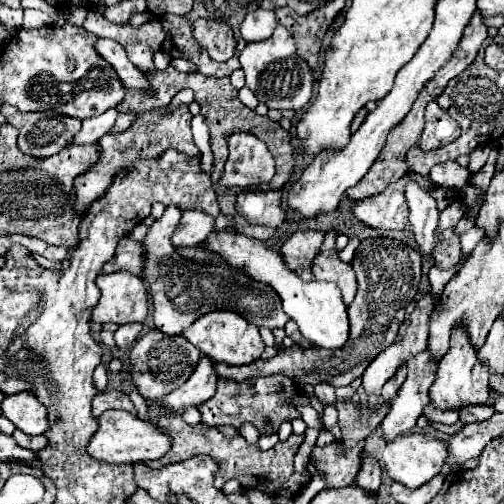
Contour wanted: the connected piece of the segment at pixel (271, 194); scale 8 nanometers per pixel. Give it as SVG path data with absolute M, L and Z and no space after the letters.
M245 191L237 199L237 211L249 219L251 225L271 225L279 227L287 219L287 211L281 207L281 191Z

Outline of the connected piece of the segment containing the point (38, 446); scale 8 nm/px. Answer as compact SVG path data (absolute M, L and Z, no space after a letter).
M15 431L13 437L15 437L15 441L17 441L19 445L23 445L25 449L31 449L31 451L35 451L35 453L41 451L41 449L47 445L47 437L45 437L45 435L33 437L33 435L25 435L25 433L21 433L21 431Z

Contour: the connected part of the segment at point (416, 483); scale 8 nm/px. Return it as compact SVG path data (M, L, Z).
M409 433L409 435L401 435L393 441L387 443L385 451L383 451L383 467L385 473L397 481L403 483L409 489L417 489L421 485L425 485L429 479L433 479L441 467L443 461L447 461L447 443L423 433Z

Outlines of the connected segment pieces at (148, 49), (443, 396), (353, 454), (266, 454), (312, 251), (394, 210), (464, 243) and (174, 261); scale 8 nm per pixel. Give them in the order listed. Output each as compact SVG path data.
M89 11L87 19L83 23L87 31L99 37L109 37L117 43L121 43L129 55L129 59L141 69L141 71L153 71L153 55L161 47L165 39L165 31L161 29L161 23L157 19L143 23L141 27L129 27L129 25L115 25L109 23L103 15Z
M455 325L451 333L451 347L447 355L441 359L437 379L431 387L431 401L439 409L451 409L469 403L487 403L487 399L489 399L489 369L487 365L483 365L483 361L477 359L477 351L473 349L467 337L467 329L463 329L463 325Z
M367 393L367 405L361 409L359 403L337 403L335 405L339 411L339 427L341 427L341 445L339 441L333 441L331 445L319 449L313 449L313 457L317 459L317 473L323 473L323 479L327 481L327 487L347 487L355 483L355 477L359 473L361 467L361 451L365 447L365 439L381 425L383 417L389 413L391 403L383 401L381 393L375 393L375 397L371 397L371 393Z
M163 413L157 419L159 425L163 425L165 429L169 429L173 441L171 451L159 459L159 461L151 461L149 465L153 469L159 469L167 463L177 463L183 459L191 459L195 455L211 455L215 461L219 461L219 473L215 477L215 487L221 489L225 485L225 481L229 479L237 479L241 483L243 489L265 489L267 495L271 497L285 497L285 499L295 499L295 495L301 491L301 487L305 487L311 481L311 475L301 475L293 469L293 457L299 451L301 443L303 443L303 435L291 435L287 441L279 441L273 449L261 451L259 445L249 445L237 429L233 427L209 427L203 423L197 425L189 425L181 419L179 413Z
M307 229L293 233L281 247L281 253L293 271L301 271L303 267L311 267L315 255L319 253L319 247L323 243L325 231L319 229Z
M411 173L411 175L405 175L399 181L391 183L383 193L369 197L365 201L357 201L353 207L355 217L375 229L405 229L407 217L409 217L409 207L405 201L407 181L415 181L417 185L423 185L423 189L427 189L427 191L441 189L439 211L443 211L455 199L455 193L449 193L449 189L435 185L429 177L421 177L417 173Z
M471 227L467 233L461 235L461 247L463 247L463 253L469 255L473 251L473 247L481 241L483 237L483 231L479 227Z
M177 205L165 207L165 213L161 219L157 219L151 227L149 233L143 241L145 245L145 269L143 269L143 279L151 289L155 313L153 321L159 331L165 335L181 335L183 329L187 329L195 319L201 315L213 311L213 307L219 309L229 309L235 313L241 313L247 321L255 323L257 327L265 325L269 329L273 327L285 327L289 317L281 309L281 299L279 295L263 285L263 283L253 283L247 279L247 275L229 269L229 267L213 267L213 265L195 265L181 255L177 255L175 247L171 245L171 235L175 227L179 225L179 217L183 215L183 209Z

